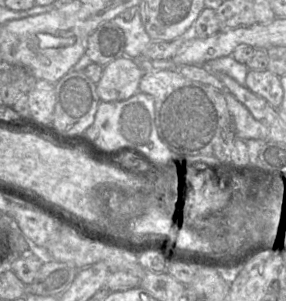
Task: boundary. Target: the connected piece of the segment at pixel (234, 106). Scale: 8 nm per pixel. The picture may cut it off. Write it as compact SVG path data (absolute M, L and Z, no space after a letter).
M228 91L221 93L226 99L229 112L232 116L236 137L244 141L254 139L268 142L266 129L255 120L247 108Z

